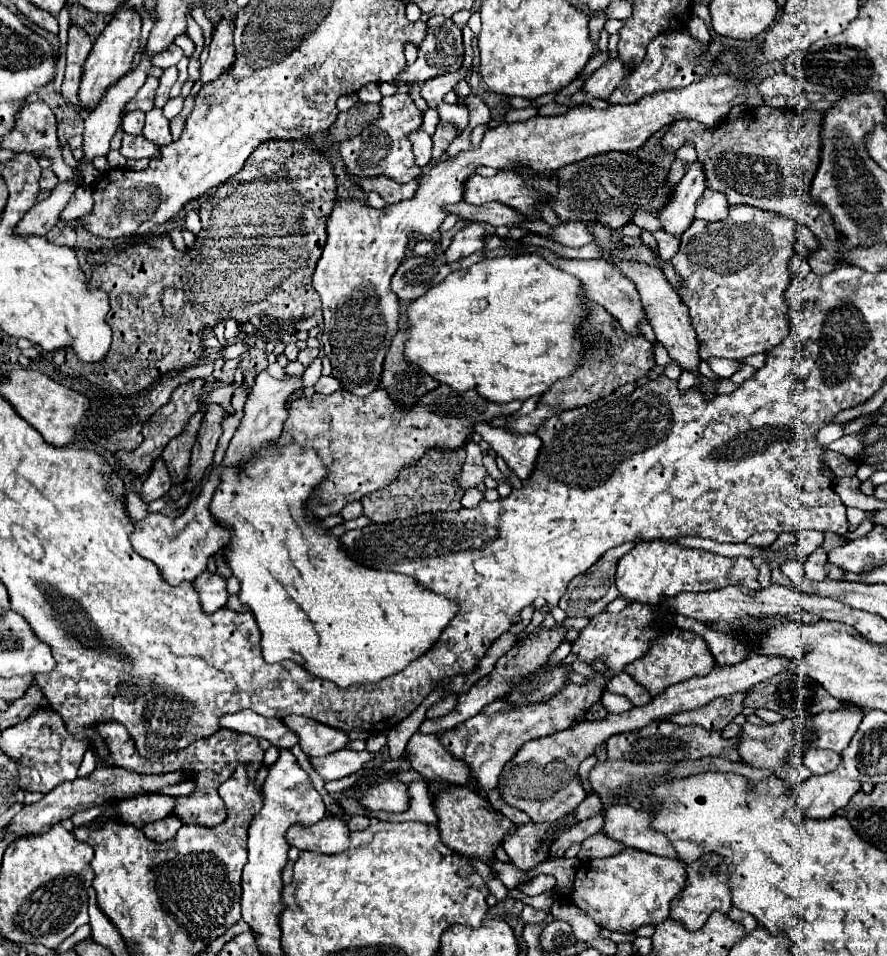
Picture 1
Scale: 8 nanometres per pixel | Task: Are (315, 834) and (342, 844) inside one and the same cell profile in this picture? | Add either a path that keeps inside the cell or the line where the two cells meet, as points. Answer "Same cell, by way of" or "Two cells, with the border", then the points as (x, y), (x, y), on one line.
Same cell, by way of (329, 834)

